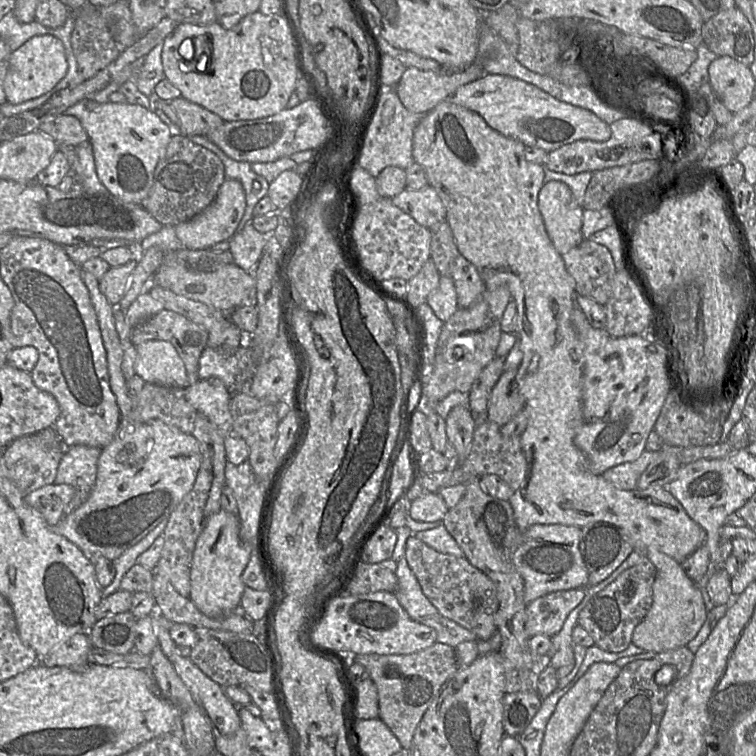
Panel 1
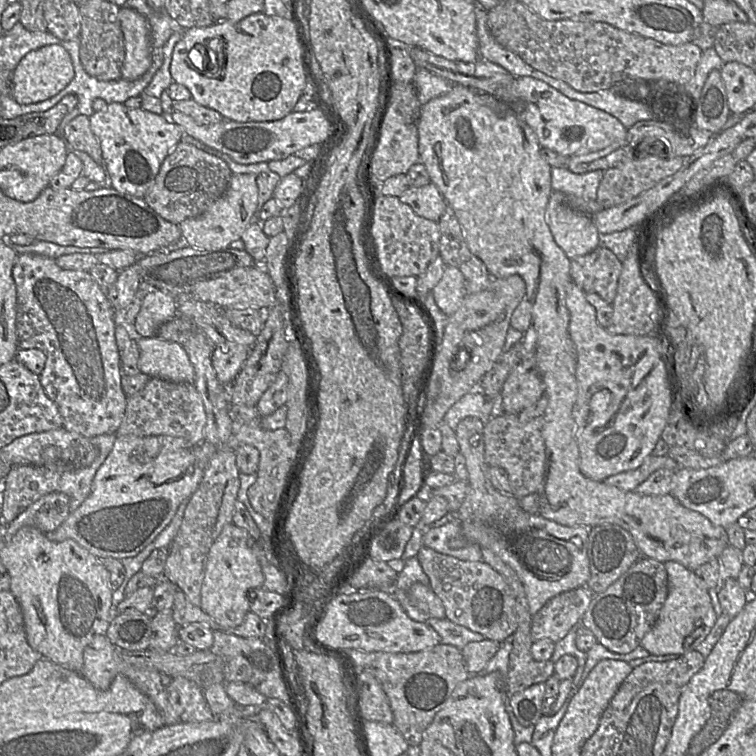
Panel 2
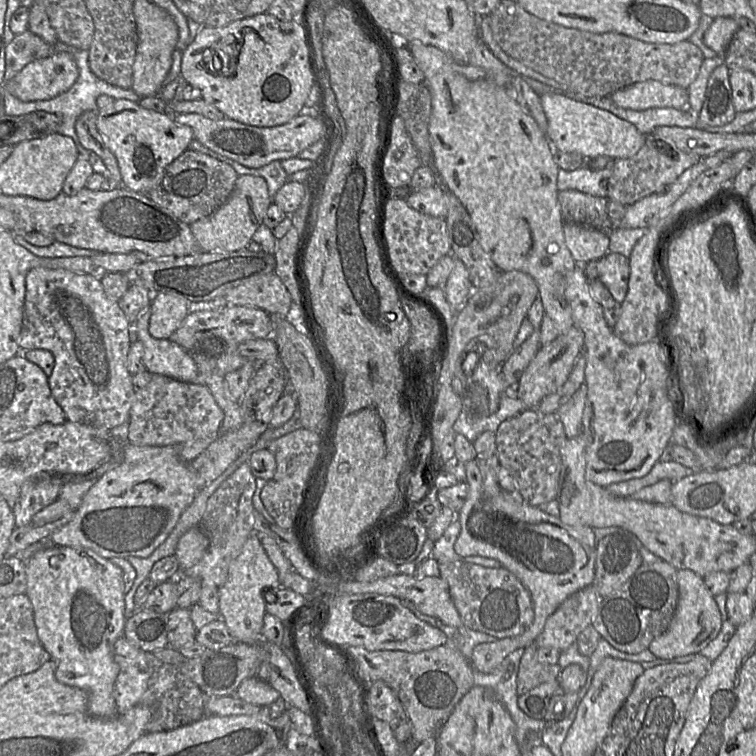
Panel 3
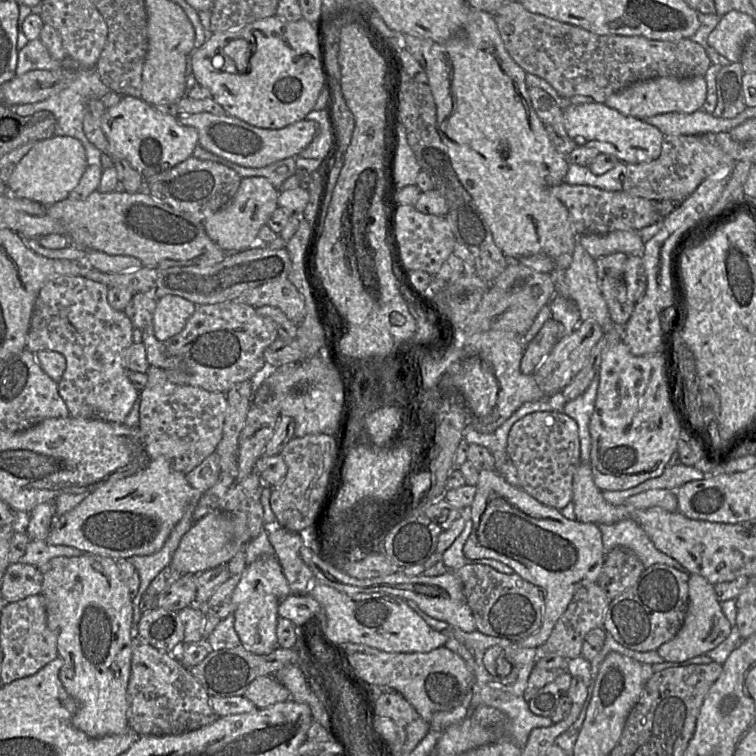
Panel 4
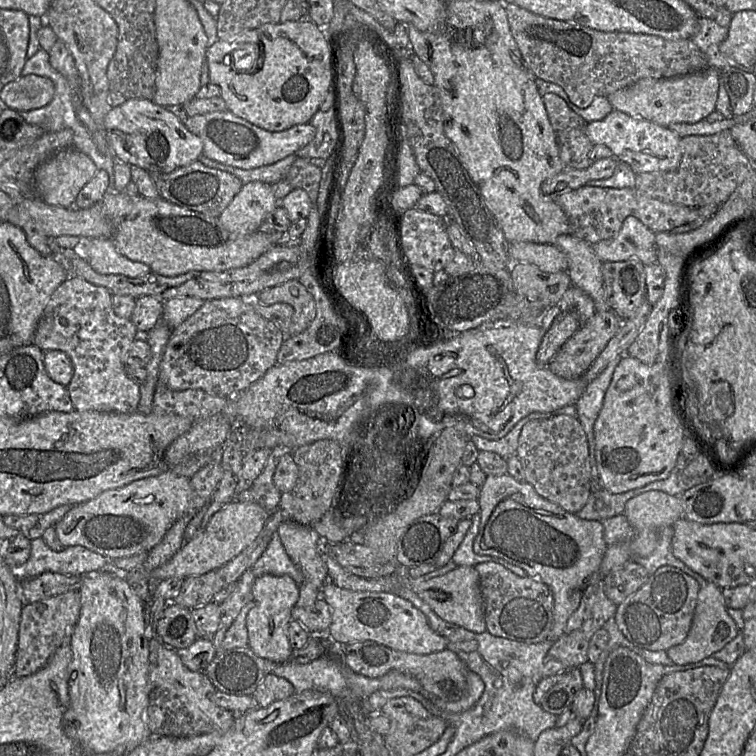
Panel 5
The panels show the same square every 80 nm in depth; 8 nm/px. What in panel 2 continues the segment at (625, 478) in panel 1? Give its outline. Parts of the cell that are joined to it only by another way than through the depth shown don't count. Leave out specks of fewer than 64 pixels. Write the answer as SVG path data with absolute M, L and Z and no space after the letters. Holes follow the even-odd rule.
M648 455L638 468L609 476L603 482L623 491L634 492L636 487L644 482L654 471L662 468L676 471L680 466L669 456Z

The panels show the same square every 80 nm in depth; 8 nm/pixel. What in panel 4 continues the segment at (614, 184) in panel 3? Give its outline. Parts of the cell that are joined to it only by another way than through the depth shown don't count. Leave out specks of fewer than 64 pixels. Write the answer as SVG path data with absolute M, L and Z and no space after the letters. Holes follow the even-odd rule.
M693 135L665 136L660 156L650 162L626 164L622 191L655 202L679 203L708 177L727 179L736 161L708 139Z

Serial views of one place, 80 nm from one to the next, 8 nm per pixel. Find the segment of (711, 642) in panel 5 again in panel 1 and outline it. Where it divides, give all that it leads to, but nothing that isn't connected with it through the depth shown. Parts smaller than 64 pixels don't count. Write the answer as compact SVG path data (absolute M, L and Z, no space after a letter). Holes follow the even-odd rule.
M654 547L647 548L643 555L656 567L652 587L652 604L644 619L635 627L631 643L647 652L666 652L687 644L697 635L706 621L708 609L702 589L682 568L681 564Z

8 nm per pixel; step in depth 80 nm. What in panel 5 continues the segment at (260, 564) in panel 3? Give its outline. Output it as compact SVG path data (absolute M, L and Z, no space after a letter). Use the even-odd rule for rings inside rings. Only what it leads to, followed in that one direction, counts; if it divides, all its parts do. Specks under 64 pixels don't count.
M263 574L255 577L251 592L251 608L246 616L248 648L261 658L285 663L293 651L287 627L292 621L292 610L299 599L299 585L288 575Z

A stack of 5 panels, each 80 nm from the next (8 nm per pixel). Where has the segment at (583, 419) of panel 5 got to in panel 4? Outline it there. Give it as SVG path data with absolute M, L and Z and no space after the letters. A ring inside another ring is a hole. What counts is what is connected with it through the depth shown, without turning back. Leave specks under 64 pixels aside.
M598 373L587 389L577 398L565 403L562 413L573 418L578 425L581 462L590 465L591 435L589 423L595 408L597 390L599 387Z

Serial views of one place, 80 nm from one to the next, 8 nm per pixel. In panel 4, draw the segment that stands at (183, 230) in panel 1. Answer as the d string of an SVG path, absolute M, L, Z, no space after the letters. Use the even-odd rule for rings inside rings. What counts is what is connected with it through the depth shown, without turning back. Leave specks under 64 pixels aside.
M265 177L241 178L234 196L221 209L203 220L209 238L226 252L241 251L255 245L259 229L278 207L279 191Z

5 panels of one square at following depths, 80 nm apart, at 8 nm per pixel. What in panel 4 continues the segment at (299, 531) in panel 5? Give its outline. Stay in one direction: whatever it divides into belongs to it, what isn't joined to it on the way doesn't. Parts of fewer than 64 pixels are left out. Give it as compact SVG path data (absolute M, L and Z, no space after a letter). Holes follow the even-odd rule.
M272 522L269 525L275 528L269 532L269 541L291 592L295 595L308 595L318 581L301 558L300 549L304 545L303 536L299 532L280 526L278 522Z

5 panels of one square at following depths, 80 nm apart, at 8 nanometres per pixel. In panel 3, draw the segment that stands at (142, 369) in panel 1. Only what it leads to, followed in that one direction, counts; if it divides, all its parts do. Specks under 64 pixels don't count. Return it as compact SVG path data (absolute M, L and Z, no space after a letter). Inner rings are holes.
M150 307L144 309L132 323L136 328L138 340L144 346L143 363L146 371L176 379L185 383L194 383L197 366L191 356L170 339L156 339L149 333Z

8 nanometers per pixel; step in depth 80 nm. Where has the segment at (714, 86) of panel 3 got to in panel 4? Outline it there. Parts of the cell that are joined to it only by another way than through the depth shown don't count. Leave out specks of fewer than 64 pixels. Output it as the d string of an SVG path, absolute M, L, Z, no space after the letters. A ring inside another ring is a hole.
M739 62L722 66L716 77L717 106L712 113L718 118L734 118L746 109L742 90L745 71Z

